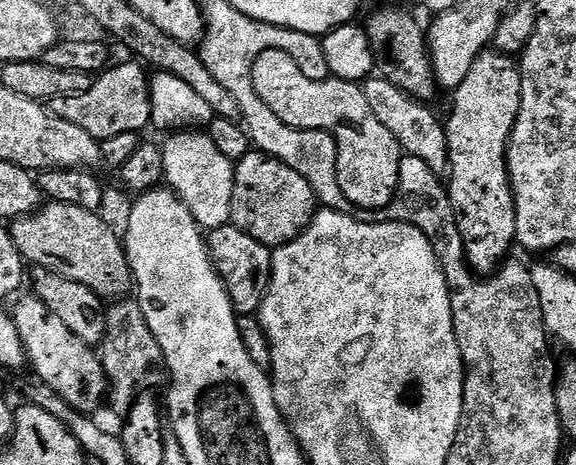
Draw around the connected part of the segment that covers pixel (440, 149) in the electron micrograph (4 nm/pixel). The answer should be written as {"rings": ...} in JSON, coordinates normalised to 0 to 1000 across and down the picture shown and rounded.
{"rings":[[[646,168],[632,185],[635,209],[641,213],[641,226],[646,228],[653,254],[658,254],[661,267],[689,295],[691,310],[703,329],[740,346],[753,370],[773,372],[780,363],[780,335],[774,282],[766,256],[760,258],[740,234],[745,230],[729,224],[719,226],[717,213],[707,206],[682,174],[670,168],[656,170]]]}

